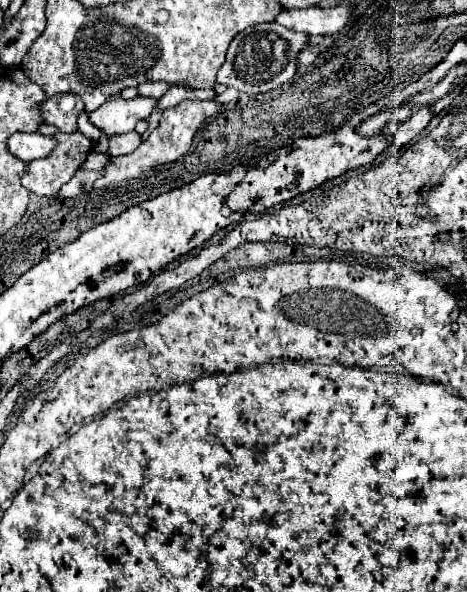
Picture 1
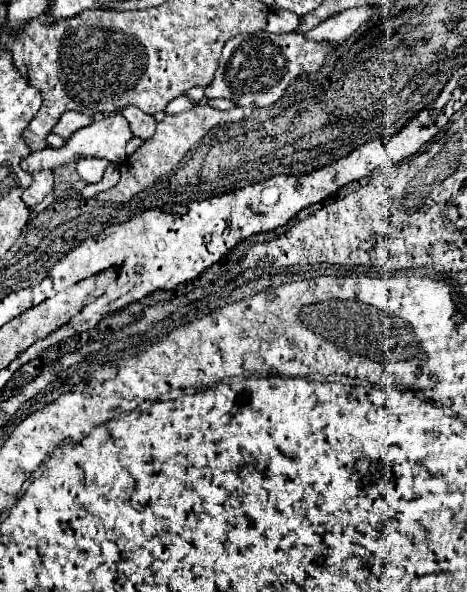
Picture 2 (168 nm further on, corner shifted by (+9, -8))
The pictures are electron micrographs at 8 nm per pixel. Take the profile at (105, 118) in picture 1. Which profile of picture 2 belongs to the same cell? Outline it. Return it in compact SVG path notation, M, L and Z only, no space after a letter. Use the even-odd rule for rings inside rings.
M120 113L110 115L110 117L98 117L90 127L84 127L82 131L74 133L64 147L60 147L60 149L48 147L46 151L36 151L36 153L28 155L22 161L22 169L30 171L30 173L36 173L36 171L42 171L42 169L58 169L58 167L64 167L68 163L76 163L82 157L98 157L98 159L106 159L110 163L112 161L124 161L126 159L124 149L126 149L126 143L130 139L132 139L130 125Z

